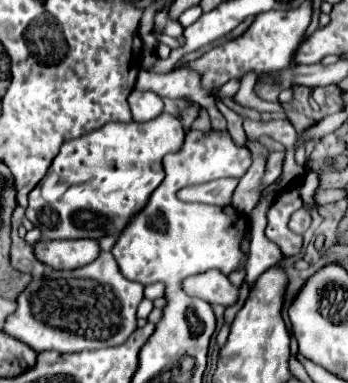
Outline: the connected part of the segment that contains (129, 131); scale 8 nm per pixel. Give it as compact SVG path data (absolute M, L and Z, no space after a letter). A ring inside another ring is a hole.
M159 114L157 118L149 122L111 122L105 124L81 138L63 142L59 148L59 154L53 158L47 178L43 178L31 192L29 192L29 206L27 206L27 218L33 222L37 230L41 230L45 240L67 240L67 238L91 238L99 240L103 236L119 236L133 216L137 216L153 190L161 184L165 170L163 170L163 156L177 152L183 146L185 130L181 126L181 120L173 114ZM49 180L57 180L55 186L59 188L57 198L51 200L47 196Z

